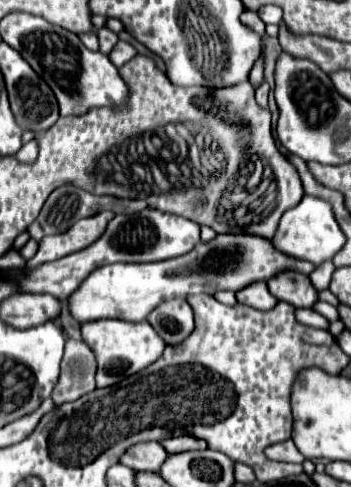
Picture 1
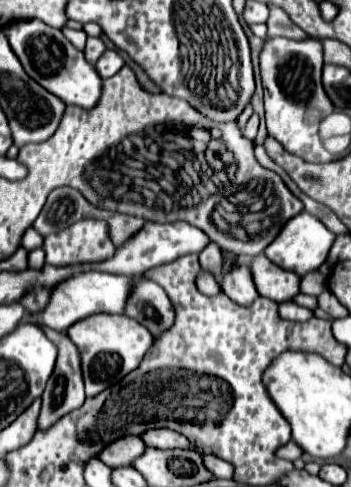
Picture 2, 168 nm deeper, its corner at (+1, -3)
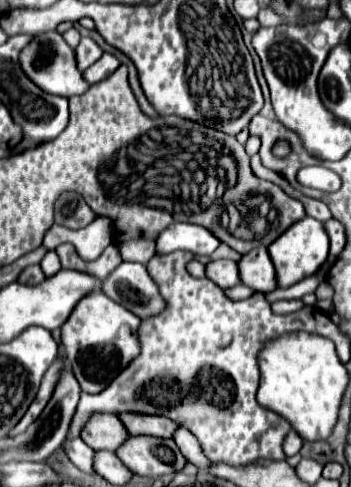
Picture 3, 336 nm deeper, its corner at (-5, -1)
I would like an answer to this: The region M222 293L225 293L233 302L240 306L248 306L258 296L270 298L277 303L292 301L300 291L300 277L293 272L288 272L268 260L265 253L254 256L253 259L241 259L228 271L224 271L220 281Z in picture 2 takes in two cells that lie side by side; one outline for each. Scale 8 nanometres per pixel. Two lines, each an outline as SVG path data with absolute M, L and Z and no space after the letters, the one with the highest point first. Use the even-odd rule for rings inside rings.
M265 253L249 259L249 265L259 296L270 298L278 305L292 301L299 294L300 277L273 264L266 258Z
M247 259L239 260L228 271L224 271L220 286L222 293L240 306L252 304L253 300L259 296Z

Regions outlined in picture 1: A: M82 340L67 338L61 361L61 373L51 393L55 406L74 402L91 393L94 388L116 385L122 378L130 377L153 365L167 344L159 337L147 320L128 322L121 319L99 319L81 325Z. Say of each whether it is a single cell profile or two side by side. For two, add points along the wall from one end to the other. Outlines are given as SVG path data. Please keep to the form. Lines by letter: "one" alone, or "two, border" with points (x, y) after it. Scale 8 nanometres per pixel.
A: two, border (82, 341), (95, 357), (97, 365), (95, 384), (97, 387)

